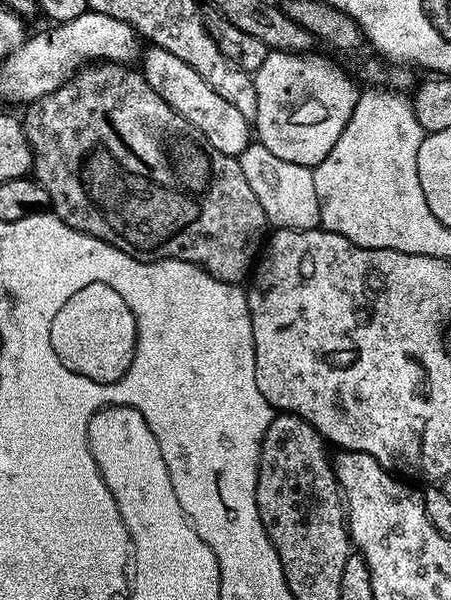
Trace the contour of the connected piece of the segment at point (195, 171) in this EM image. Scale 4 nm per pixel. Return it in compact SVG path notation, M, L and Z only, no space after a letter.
M88 63L65 84L57 87L57 91L26 106L27 117L22 118L22 123L31 144L33 176L41 183L41 187L45 187L45 191L49 191L50 212L62 219L71 229L81 231L85 235L93 235L125 251L138 261L184 261L205 270L218 281L243 283L246 277L248 280L252 276L253 266L265 244L265 234L268 232L267 213L263 210L264 198L247 177L247 170L239 157L230 157L217 151L217 147L213 147L196 131L193 123L189 123L181 114L173 111L173 107L169 107L169 103L165 103L165 99L161 99L161 95L157 95L153 87L149 87L138 68L131 68L135 67L128 67L123 63Z

